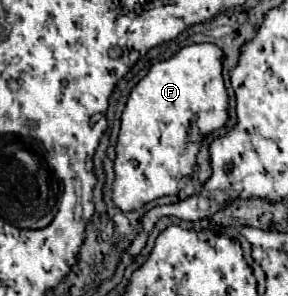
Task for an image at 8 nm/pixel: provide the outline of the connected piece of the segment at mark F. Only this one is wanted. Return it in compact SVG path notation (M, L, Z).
M190 45L180 49L168 61L152 65L148 75L132 89L122 113L114 161L116 181L112 187L112 199L122 211L136 211L162 195L178 193L178 181L194 173L202 139L212 131L222 129L228 121L228 93L222 79L222 61L224 51L218 45Z

